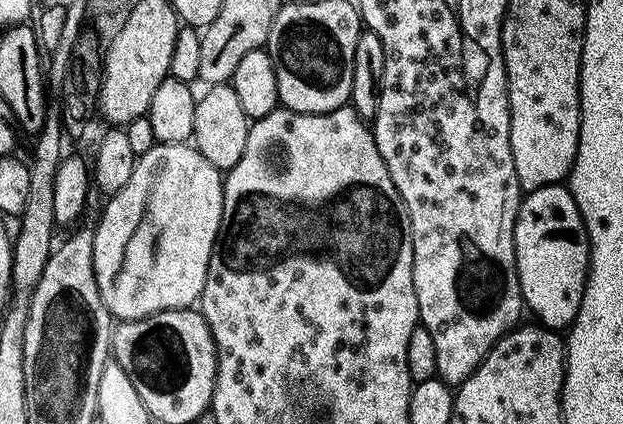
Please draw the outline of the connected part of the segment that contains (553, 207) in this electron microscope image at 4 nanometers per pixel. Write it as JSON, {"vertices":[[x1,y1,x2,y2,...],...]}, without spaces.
{"vertices":[[565,183,523,195,514,227,514,253,522,303,534,311,533,319,547,328,569,329,580,310,590,273,590,239,584,217]]}

